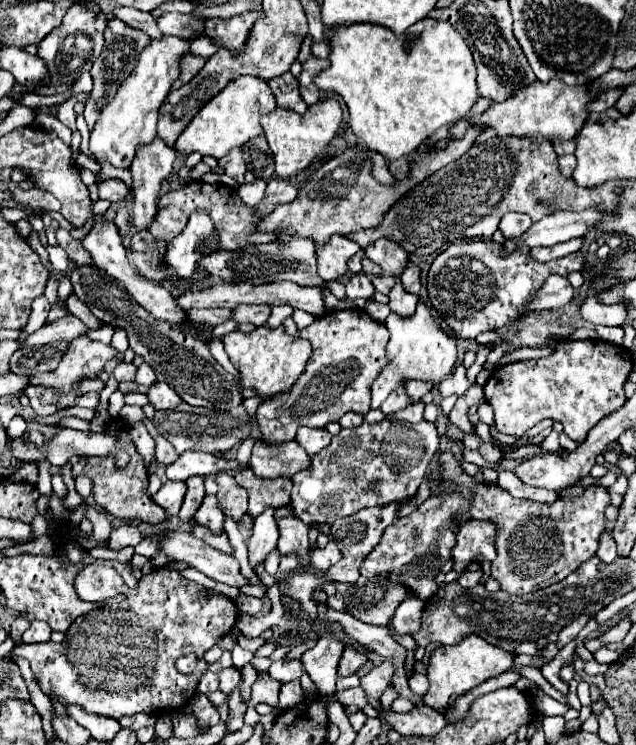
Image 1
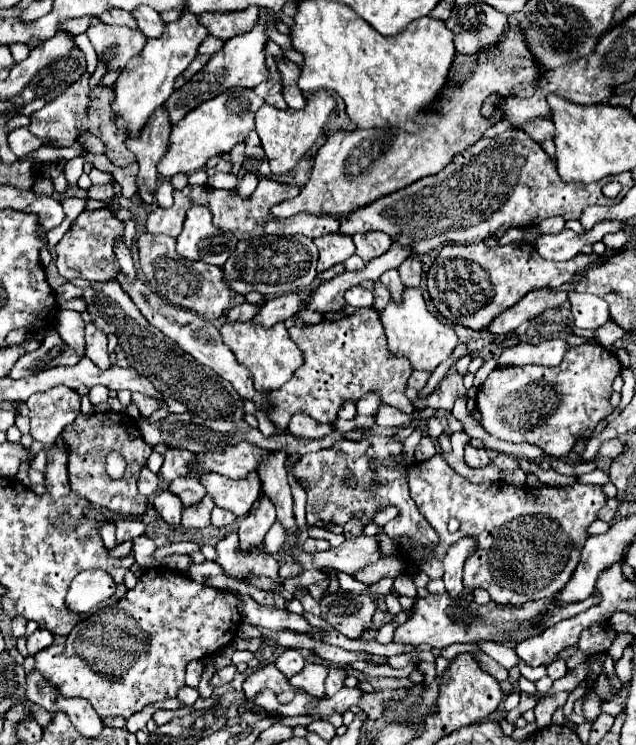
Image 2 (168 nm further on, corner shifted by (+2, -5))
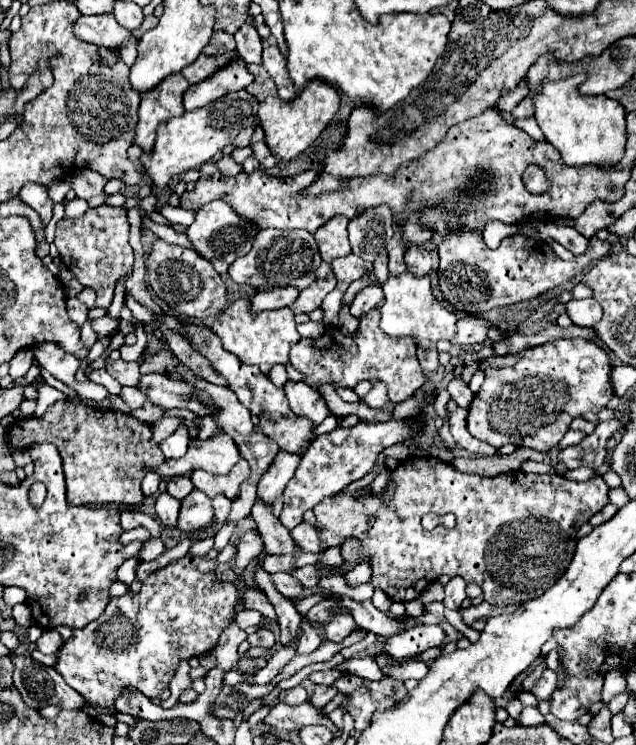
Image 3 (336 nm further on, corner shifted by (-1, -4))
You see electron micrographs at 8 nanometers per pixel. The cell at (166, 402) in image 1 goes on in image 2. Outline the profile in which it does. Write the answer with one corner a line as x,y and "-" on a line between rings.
132,393
132,403
138,405
142,417
150,417
154,411
158,411
158,409
162,407
158,399
148,397
148,395
144,395
144,393

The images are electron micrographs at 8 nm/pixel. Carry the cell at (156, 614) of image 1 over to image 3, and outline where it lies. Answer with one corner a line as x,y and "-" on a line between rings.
187,554
165,568
155,570
141,586
137,594
125,594
111,598
105,612
87,624
81,630
73,630
73,636
59,650
55,670
65,678
65,682
75,688
89,704
99,706
101,710
111,710
115,698
123,688
133,686
141,690
147,698
155,698
161,690
167,688
169,680
175,676
175,670
181,660
203,654
217,646
217,638
223,628
229,624
231,612
237,604
237,588
231,582
221,582
215,576
217,560
205,556

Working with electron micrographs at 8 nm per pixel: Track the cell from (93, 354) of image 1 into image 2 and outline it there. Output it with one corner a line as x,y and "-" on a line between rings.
58,311
56,315
56,331
58,335
72,347
76,353
84,353
84,339
82,339
82,317
76,311

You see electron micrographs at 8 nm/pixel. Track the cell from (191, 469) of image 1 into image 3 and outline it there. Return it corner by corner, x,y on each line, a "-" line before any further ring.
181,424
169,438
159,442
159,448
165,458
181,458
187,452
189,446
189,430
185,424

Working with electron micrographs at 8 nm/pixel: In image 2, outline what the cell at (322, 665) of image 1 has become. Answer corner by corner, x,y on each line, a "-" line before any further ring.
306,663
306,667
290,679
294,687
302,687
310,695
322,699
324,697
324,679
328,677
328,667
320,663

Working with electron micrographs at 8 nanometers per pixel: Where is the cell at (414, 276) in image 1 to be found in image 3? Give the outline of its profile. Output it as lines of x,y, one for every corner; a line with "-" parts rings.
409,246
405,252
405,264
407,270
413,270
413,274
429,274
431,254
423,246

